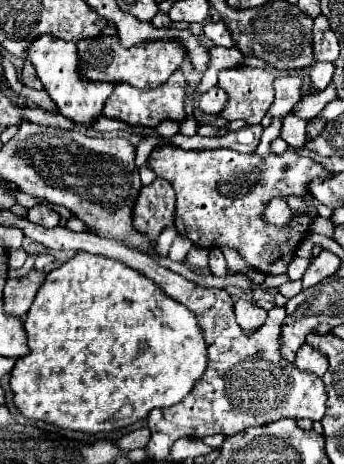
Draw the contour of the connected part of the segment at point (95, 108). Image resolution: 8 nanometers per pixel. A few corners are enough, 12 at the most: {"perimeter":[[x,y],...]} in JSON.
{"perimeter":[[40,36],[28,60],[58,112],[102,116],[114,86],[76,74],[76,44]]}

